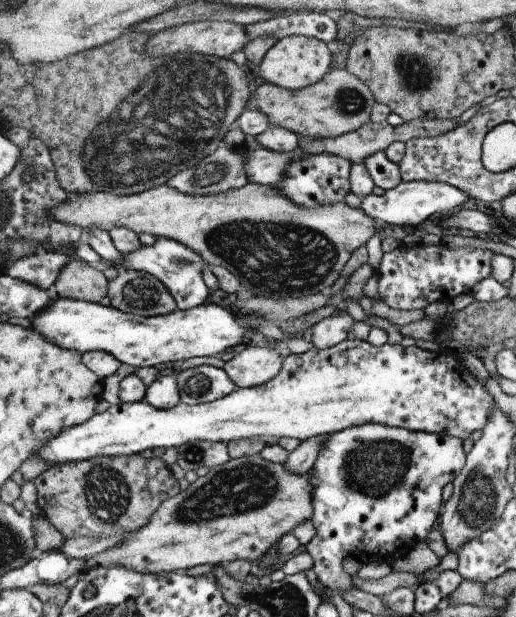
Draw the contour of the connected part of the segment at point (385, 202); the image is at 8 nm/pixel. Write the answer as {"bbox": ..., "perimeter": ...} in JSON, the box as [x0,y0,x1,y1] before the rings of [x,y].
{"bbox":[360,181,470,230],"perimeter":[[[401,181],[393,189],[384,190],[381,196],[369,195],[360,198],[361,210],[368,217],[385,224],[398,224],[407,230],[414,230],[415,226],[429,218],[431,214],[445,214],[453,208],[461,207],[470,196],[447,183],[432,183],[429,181]]]}

